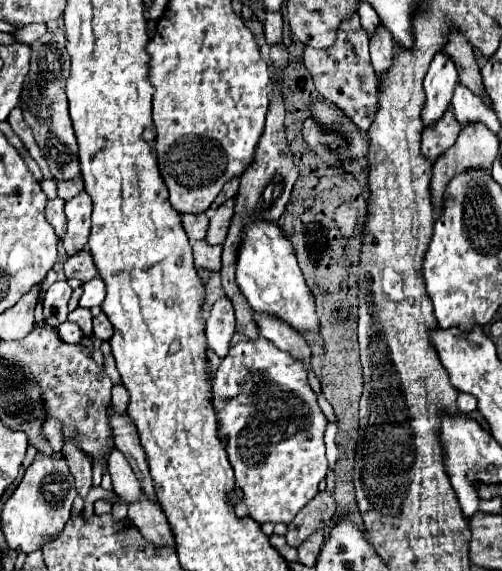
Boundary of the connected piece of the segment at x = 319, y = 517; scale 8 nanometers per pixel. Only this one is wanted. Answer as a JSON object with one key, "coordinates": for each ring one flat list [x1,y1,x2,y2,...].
{"coordinates":[[326,491,318,493,298,515,296,521,288,525,286,543,290,547,298,547,304,539,308,539,314,531,320,531,328,525,330,517,334,515,334,497]]}

